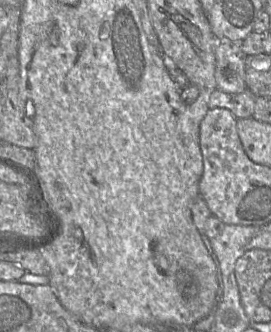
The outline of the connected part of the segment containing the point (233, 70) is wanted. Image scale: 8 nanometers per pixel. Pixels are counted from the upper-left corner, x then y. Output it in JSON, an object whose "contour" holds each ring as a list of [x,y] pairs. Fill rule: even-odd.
{"contour":[[[229,39],[217,40],[215,49],[215,79],[217,89],[238,94],[247,89],[245,82],[245,60],[240,43]]]}

